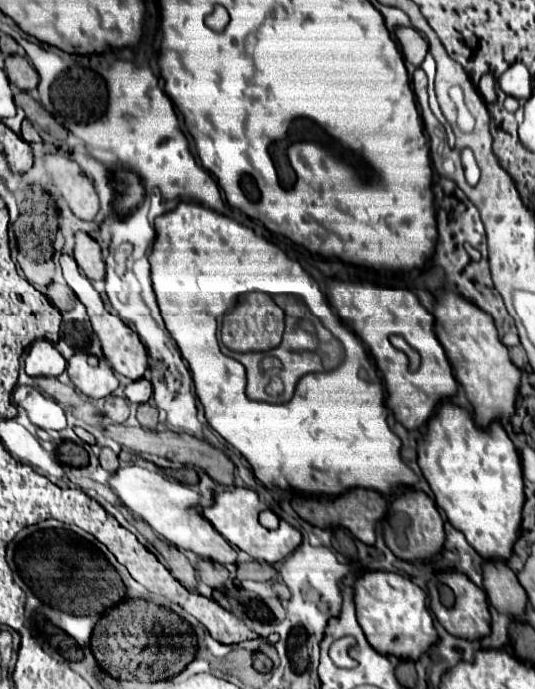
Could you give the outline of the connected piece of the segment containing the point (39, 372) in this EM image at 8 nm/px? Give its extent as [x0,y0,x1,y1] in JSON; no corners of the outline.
[24,341,66,377]

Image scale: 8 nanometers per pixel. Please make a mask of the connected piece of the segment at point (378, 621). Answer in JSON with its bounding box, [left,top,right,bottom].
[354,571,438,661]

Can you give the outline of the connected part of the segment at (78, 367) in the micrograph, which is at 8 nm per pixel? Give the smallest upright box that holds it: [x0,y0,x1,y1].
[66,353,120,399]

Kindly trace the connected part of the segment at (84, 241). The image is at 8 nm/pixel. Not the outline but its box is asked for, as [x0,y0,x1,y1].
[74,233,104,281]

